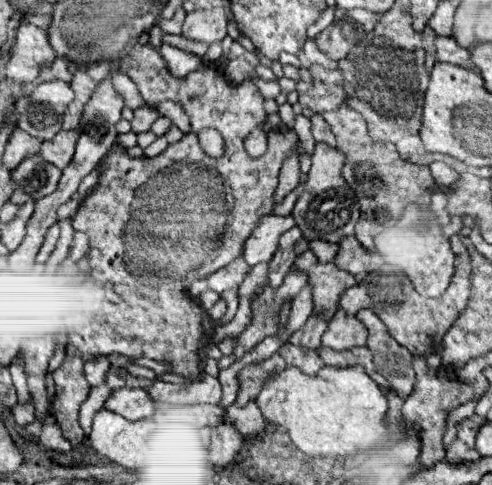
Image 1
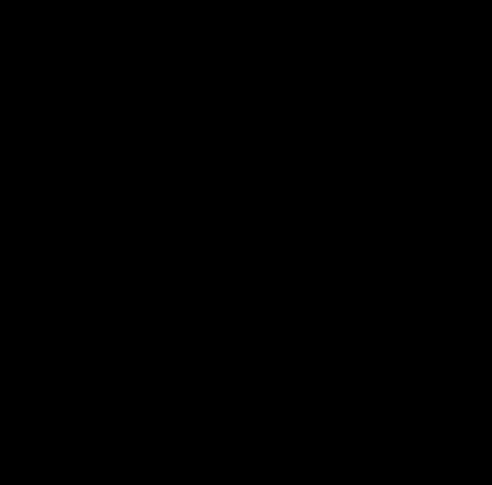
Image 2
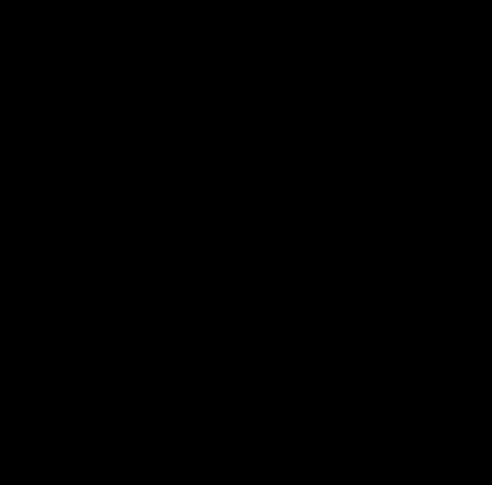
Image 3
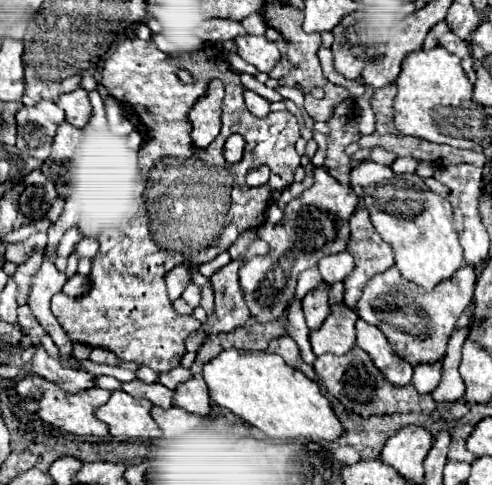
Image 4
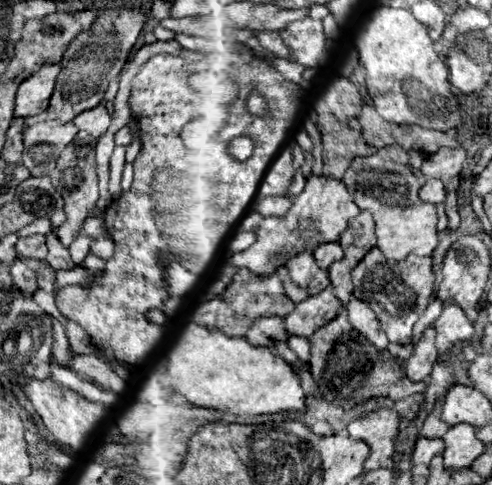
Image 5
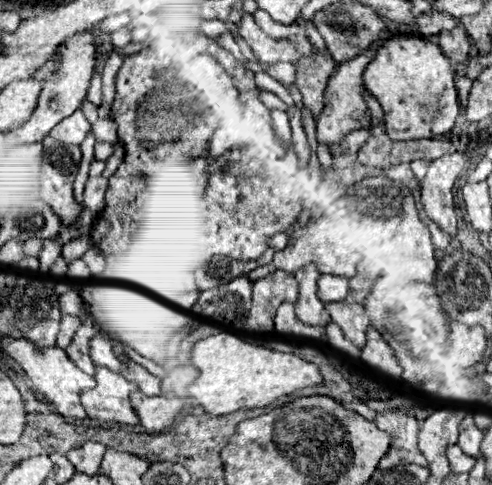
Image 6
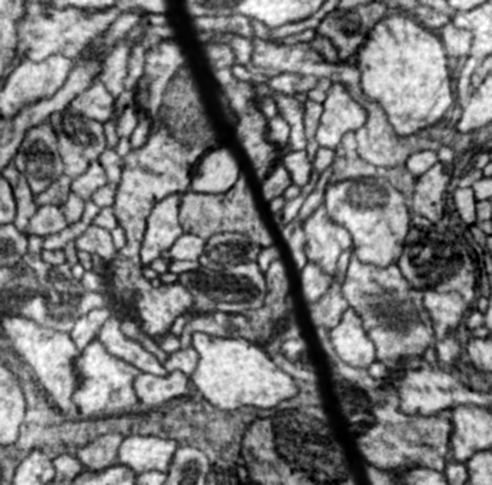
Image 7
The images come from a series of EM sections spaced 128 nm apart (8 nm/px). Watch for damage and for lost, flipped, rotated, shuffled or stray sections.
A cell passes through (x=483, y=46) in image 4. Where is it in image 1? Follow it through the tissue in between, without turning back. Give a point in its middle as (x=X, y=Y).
(x=489, y=18)

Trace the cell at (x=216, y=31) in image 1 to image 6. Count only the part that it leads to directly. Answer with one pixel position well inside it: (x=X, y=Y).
(x=267, y=50)

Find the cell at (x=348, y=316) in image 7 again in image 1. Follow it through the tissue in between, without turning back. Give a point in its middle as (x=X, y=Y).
(x=397, y=364)

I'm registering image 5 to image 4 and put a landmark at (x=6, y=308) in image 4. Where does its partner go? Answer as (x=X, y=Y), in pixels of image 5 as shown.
(x=14, y=304)

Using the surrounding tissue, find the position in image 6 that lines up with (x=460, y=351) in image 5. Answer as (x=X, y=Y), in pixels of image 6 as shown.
(x=474, y=390)

